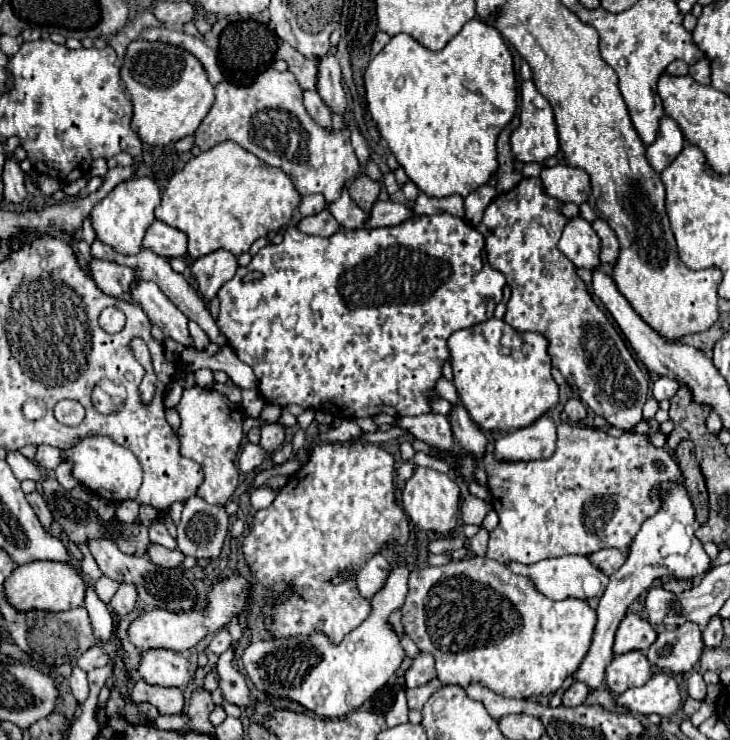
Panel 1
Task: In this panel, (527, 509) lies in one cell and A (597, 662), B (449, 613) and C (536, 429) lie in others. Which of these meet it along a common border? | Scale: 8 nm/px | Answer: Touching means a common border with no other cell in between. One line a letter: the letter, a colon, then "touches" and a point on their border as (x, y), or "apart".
A: touches (653, 513)
B: touches (496, 560)
C: touches (530, 460)

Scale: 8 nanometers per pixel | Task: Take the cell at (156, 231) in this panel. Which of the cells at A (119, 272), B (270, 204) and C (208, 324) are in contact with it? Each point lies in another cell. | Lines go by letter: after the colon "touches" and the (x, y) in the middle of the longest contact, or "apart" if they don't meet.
A: apart
B: touches (178, 229)
C: touches (155, 253)

